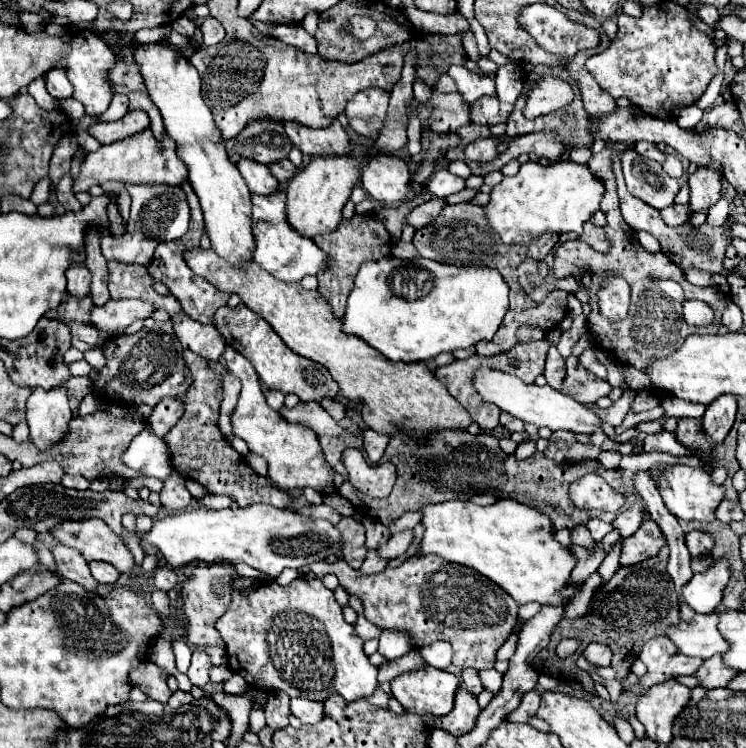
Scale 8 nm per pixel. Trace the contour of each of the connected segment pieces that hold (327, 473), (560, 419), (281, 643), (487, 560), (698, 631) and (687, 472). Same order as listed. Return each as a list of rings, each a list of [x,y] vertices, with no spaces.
[[[227,347],[223,353],[225,359],[225,367],[227,373],[237,377],[241,381],[241,393],[237,399],[237,405],[231,413],[231,425],[233,425],[233,435],[241,437],[251,453],[257,453],[261,457],[267,459],[269,465],[269,473],[267,477],[271,479],[273,485],[277,485],[279,489],[305,489],[305,487],[313,487],[319,493],[335,493],[339,491],[343,477],[337,475],[337,489],[335,489],[335,471],[331,469],[331,465],[325,461],[325,455],[319,447],[317,435],[313,429],[307,429],[303,425],[293,425],[287,423],[277,411],[273,411],[267,401],[265,395],[261,391],[261,383],[257,377],[257,371],[253,369],[253,365],[233,347]]]
[[[479,369],[475,373],[475,389],[481,393],[481,397],[489,403],[495,403],[497,407],[501,407],[503,411],[511,413],[513,417],[525,421],[525,423],[533,423],[537,427],[547,427],[551,431],[557,429],[567,429],[573,433],[597,433],[603,425],[603,417],[599,417],[597,411],[593,411],[591,407],[563,395],[557,389],[551,389],[549,385],[527,385],[521,379],[513,377],[513,375],[505,375],[501,371],[495,369]]]
[[[295,579],[291,585],[287,587],[281,587],[279,583],[265,583],[265,585],[259,585],[257,589],[253,589],[251,593],[239,593],[239,591],[233,591],[231,593],[231,603],[227,605],[227,611],[219,617],[219,623],[215,625],[215,629],[221,633],[225,645],[227,645],[227,657],[229,657],[229,667],[233,673],[241,675],[247,684],[251,687],[261,689],[261,691],[271,691],[271,689],[283,689],[289,697],[305,697],[305,699],[311,699],[311,701],[325,701],[329,695],[333,695],[335,691],[345,699],[345,701],[359,701],[359,699],[365,699],[365,697],[371,697],[373,691],[377,689],[377,667],[373,667],[367,659],[367,655],[363,653],[363,639],[357,635],[355,627],[349,625],[345,619],[343,619],[343,613],[341,613],[341,605],[335,601],[333,597],[333,591],[327,589],[321,581],[315,581],[315,579]]]
[[[499,499],[489,507],[471,501],[445,501],[421,507],[425,529],[417,555],[439,555],[451,563],[471,567],[505,589],[519,605],[537,601],[559,605],[557,591],[567,587],[575,557],[569,547],[553,539],[549,517],[513,499]]]
[[[717,613],[695,615],[691,621],[679,621],[667,627],[665,637],[669,637],[683,655],[709,659],[727,651],[727,643],[717,631],[717,621]]]
[[[657,465],[663,467],[657,475],[649,469],[649,477],[663,495],[667,511],[671,511],[677,519],[685,521],[713,521],[715,519],[715,507],[721,503],[725,489],[711,483],[711,475],[701,467],[689,467],[689,465]]]

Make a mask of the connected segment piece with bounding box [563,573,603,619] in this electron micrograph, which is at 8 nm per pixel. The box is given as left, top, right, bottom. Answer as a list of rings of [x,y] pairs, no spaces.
[[[599,573],[591,575],[591,577],[589,577],[589,579],[587,579],[585,583],[576,590],[573,599],[565,610],[563,618],[574,619],[586,614],[590,606],[593,593],[596,589],[599,589],[601,583],[603,583],[603,577],[601,577]]]

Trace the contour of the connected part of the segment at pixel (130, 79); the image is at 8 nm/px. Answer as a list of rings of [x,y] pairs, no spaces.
[[[125,45],[115,55],[115,65],[109,71],[109,83],[113,87],[113,93],[123,93],[129,97],[129,111],[145,111],[151,117],[151,131],[155,139],[163,139],[163,119],[151,97],[147,95],[147,87],[143,83],[143,75],[139,71],[139,65],[135,65],[135,45]]]

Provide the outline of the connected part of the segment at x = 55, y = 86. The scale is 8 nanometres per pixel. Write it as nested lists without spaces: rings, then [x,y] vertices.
[[[53,69],[45,75],[45,87],[49,91],[51,97],[55,99],[65,99],[65,97],[71,97],[73,91],[71,91],[71,81],[67,79],[67,75],[63,73],[63,69]]]

